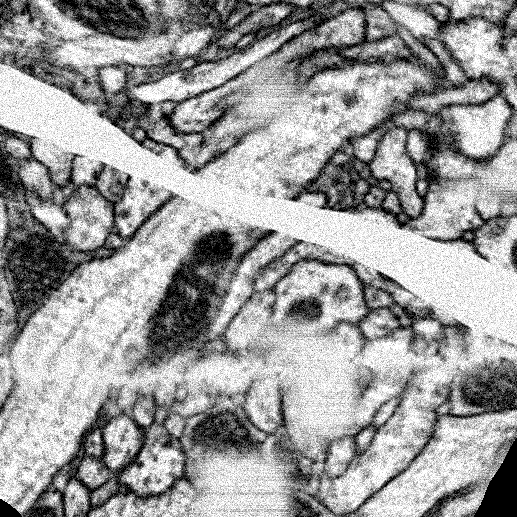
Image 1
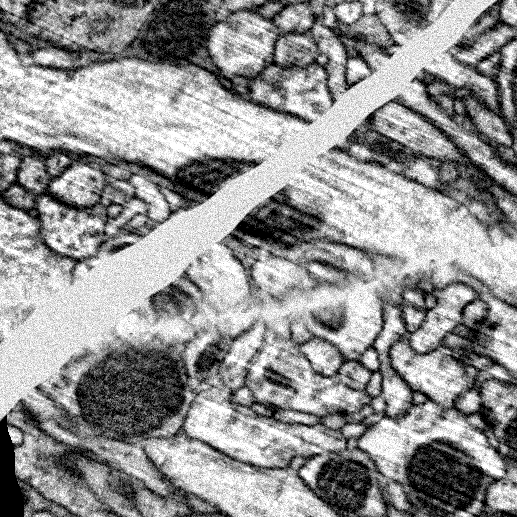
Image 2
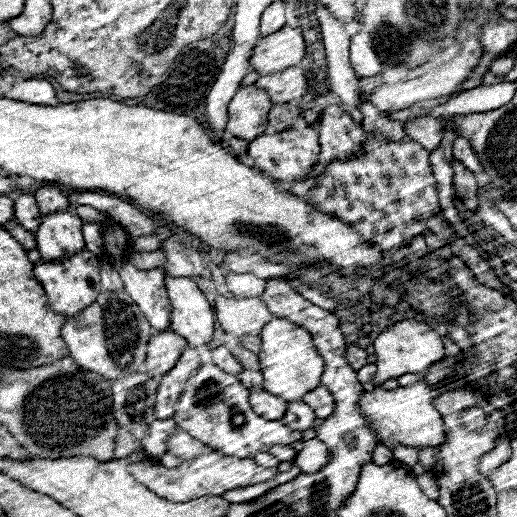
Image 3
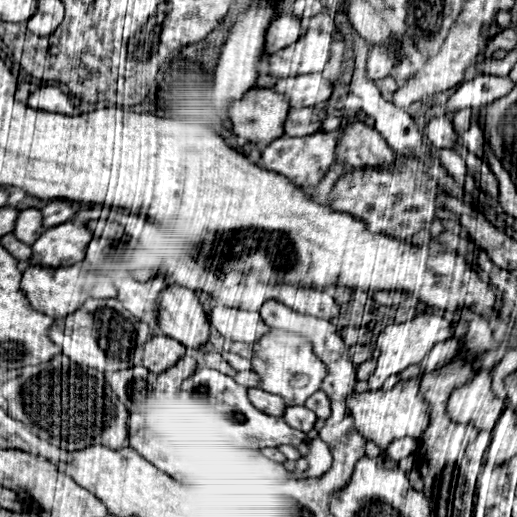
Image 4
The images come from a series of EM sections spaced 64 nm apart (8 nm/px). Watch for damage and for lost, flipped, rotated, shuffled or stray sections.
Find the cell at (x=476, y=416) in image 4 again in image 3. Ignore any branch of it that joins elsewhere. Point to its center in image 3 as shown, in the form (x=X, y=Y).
(x=475, y=420)

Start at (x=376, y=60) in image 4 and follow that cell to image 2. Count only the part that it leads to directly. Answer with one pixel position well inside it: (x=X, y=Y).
(x=346, y=13)

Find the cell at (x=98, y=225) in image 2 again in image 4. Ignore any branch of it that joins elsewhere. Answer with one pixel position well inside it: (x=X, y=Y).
(x=57, y=292)

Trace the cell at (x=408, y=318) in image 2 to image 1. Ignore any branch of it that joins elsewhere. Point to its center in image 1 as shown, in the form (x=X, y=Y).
(x=392, y=203)

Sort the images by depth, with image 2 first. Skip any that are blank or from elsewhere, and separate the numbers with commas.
2, 1, 4, 3

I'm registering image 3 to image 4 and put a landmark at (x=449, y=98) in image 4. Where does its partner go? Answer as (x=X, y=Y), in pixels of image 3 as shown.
(x=446, y=104)

